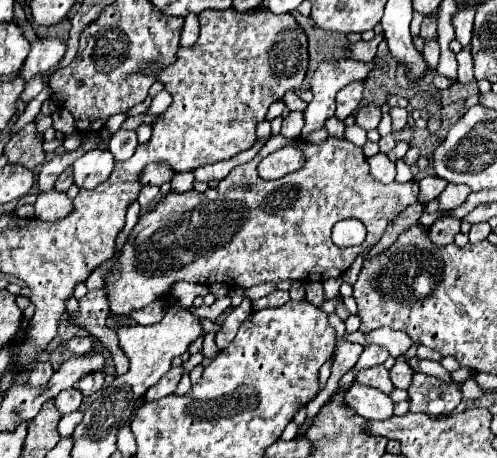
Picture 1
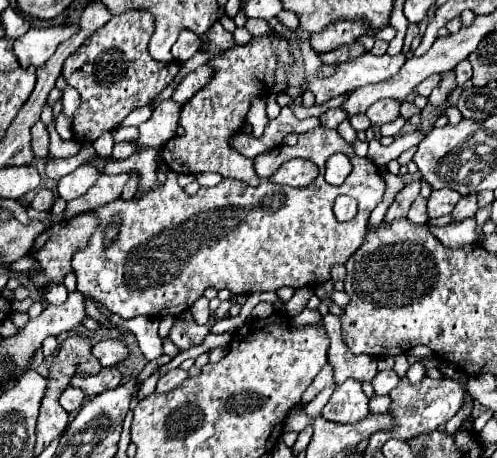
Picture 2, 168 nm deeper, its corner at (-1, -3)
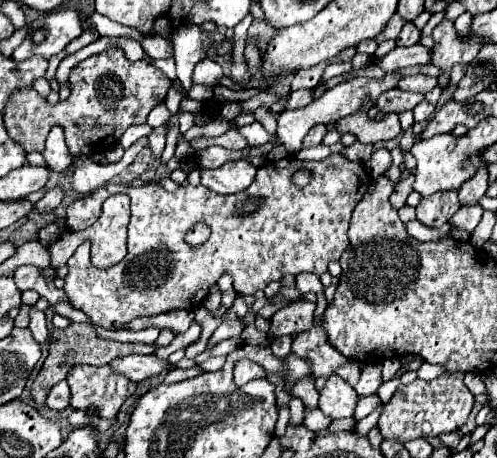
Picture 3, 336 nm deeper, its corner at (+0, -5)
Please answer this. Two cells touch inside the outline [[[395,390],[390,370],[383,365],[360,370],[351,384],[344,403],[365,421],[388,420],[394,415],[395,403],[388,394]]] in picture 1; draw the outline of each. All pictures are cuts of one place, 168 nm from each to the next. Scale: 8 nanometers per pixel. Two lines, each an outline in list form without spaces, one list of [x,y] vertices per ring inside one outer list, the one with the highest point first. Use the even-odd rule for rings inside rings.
[[[383,365],[360,370],[355,377],[355,382],[363,384],[363,386],[375,388],[387,395],[395,390],[395,385],[391,382],[390,370]]]
[[[358,382],[351,384],[344,403],[351,405],[365,421],[388,420],[394,415],[395,403],[389,395]]]

